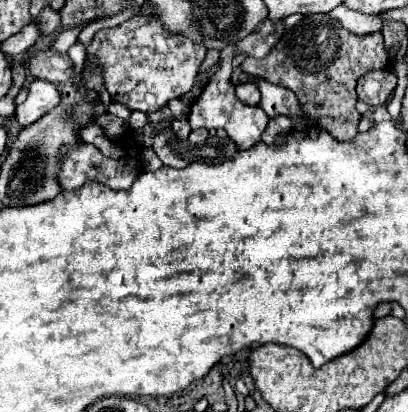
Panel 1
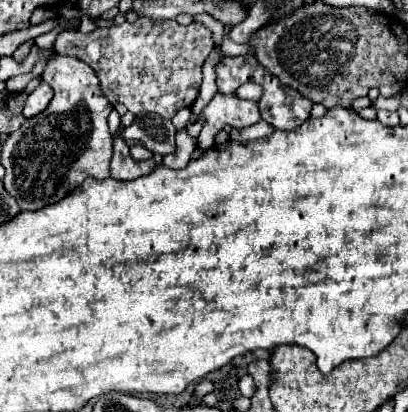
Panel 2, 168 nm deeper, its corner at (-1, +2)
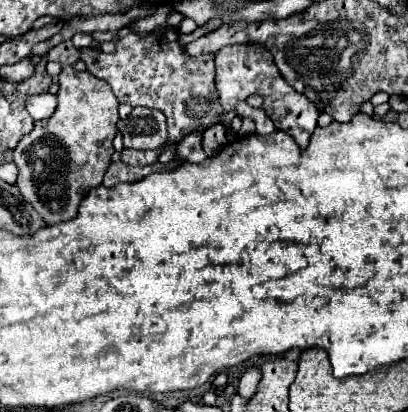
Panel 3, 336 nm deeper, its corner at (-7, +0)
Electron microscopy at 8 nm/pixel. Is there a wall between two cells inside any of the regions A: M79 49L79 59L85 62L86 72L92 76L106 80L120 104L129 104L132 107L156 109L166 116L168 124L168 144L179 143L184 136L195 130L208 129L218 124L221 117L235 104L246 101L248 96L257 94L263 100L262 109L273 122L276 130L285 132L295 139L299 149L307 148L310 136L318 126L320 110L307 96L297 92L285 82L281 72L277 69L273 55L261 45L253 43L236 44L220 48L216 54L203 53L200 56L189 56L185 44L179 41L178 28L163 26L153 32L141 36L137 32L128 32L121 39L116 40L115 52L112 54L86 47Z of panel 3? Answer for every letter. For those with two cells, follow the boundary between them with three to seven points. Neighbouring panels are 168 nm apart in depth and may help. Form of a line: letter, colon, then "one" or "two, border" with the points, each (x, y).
A: two, border (214, 55), (214, 86), (218, 96), (217, 100), (224, 113)

